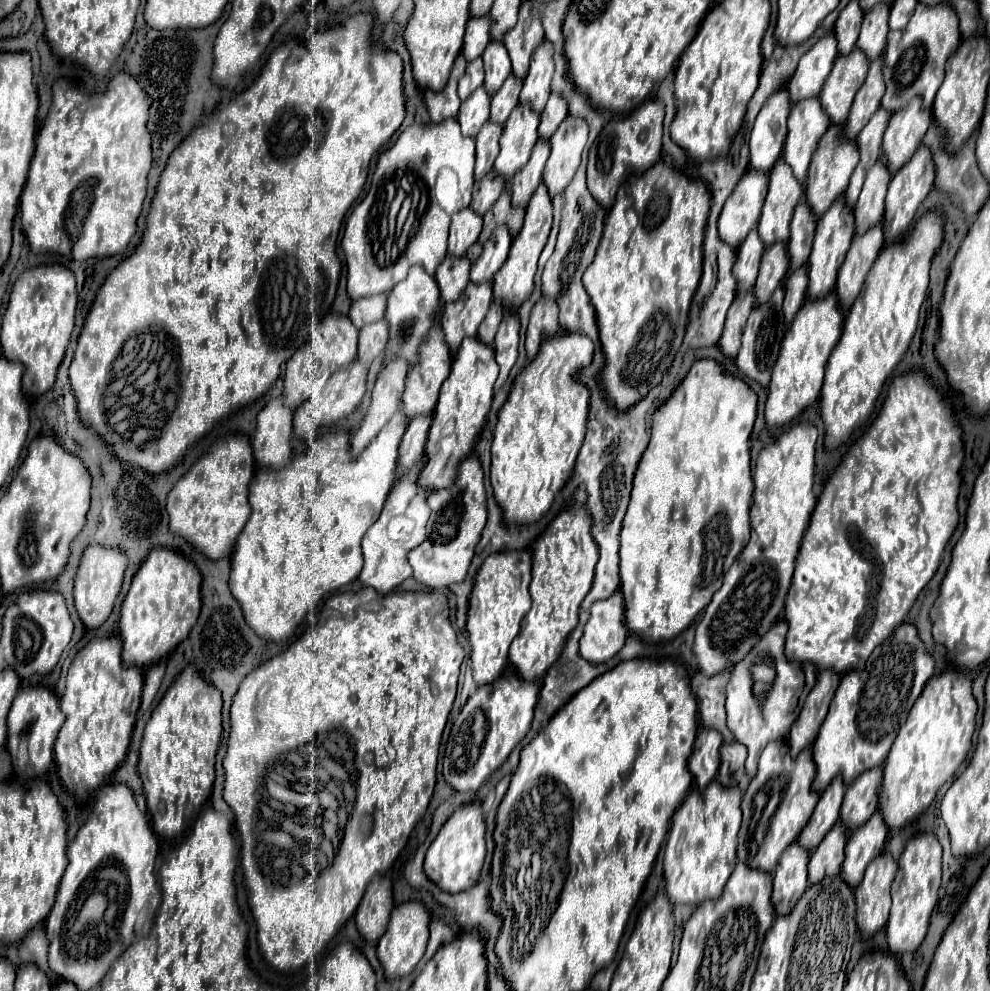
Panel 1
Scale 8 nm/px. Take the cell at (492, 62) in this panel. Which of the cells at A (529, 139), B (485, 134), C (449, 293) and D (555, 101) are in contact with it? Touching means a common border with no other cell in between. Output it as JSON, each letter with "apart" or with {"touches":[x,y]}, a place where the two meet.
{"A":"apart","B":"apart","C":"apart","D":"apart"}

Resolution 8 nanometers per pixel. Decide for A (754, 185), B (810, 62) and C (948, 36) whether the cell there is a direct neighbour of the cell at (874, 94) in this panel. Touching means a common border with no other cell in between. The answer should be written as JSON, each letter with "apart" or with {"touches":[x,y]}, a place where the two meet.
{"A":"apart","B":"apart","C":{"touches":[883,79]}}

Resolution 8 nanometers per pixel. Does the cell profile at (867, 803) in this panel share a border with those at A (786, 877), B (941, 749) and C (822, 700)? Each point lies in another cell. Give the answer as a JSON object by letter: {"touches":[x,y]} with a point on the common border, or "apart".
{"A":"apart","B":{"touches":[880,787]},"C":"apart"}

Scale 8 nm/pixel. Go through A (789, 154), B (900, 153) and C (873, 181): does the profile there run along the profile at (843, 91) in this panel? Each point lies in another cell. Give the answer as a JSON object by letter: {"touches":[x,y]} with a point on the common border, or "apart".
{"A":{"touches":[824,109]},"B":"apart","C":"apart"}

